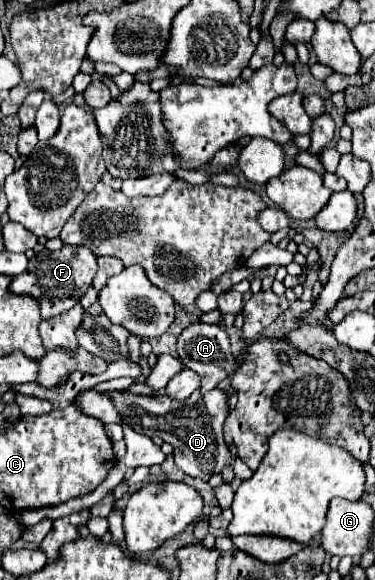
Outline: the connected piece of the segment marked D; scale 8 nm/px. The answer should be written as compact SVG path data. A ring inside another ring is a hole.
M211 389L211 393L205 395L195 391L187 401L175 401L167 395L147 397L125 391L103 391L103 393L111 397L125 425L129 425L137 433L143 433L147 437L161 437L165 443L169 443L173 447L175 465L185 475L209 481L211 475L221 473L227 465L233 465L235 459L223 437L223 425L229 415L229 405L227 395L221 389Z

